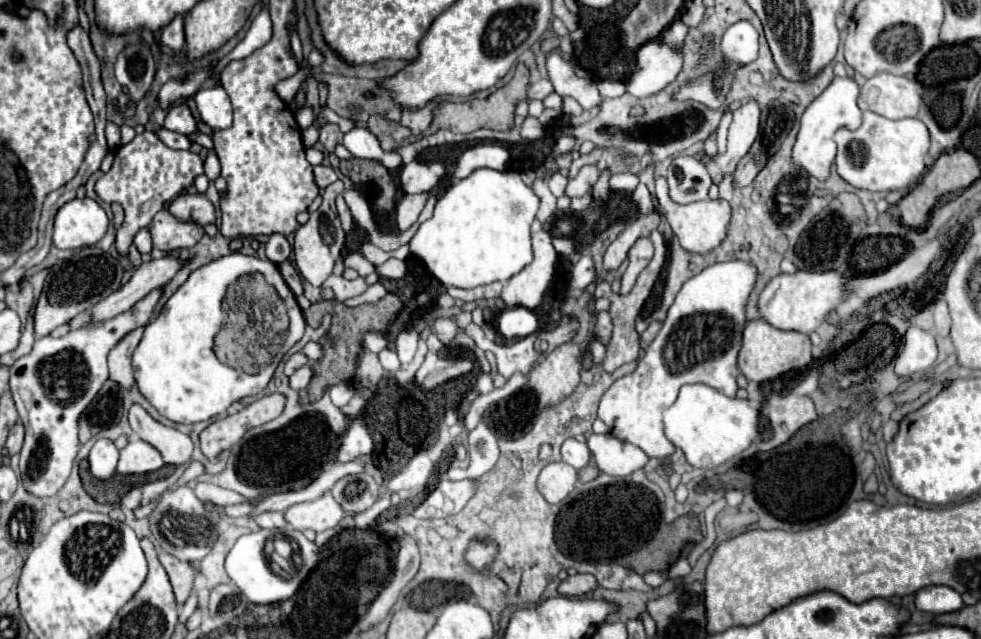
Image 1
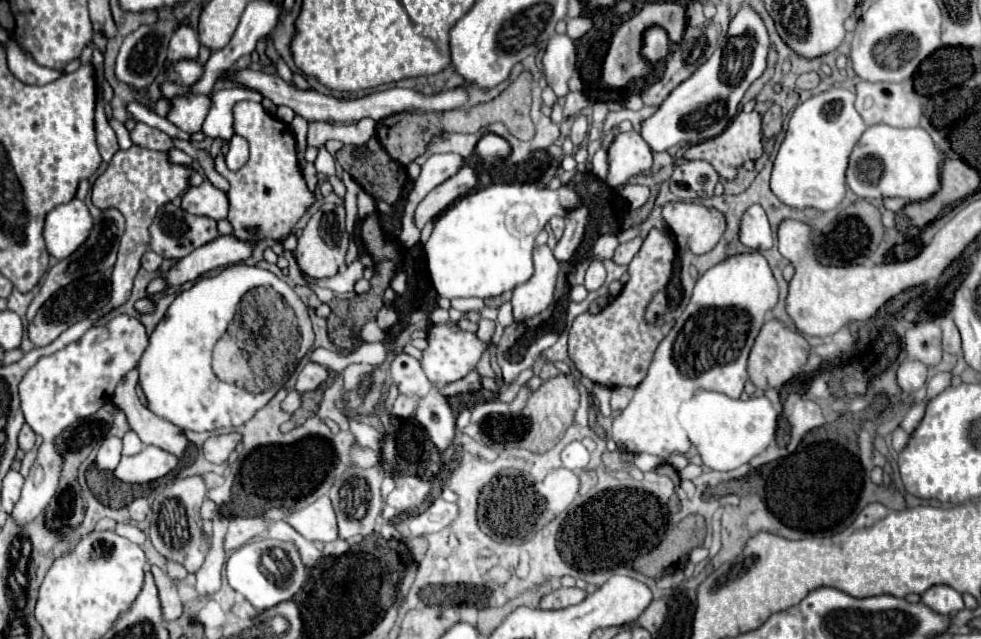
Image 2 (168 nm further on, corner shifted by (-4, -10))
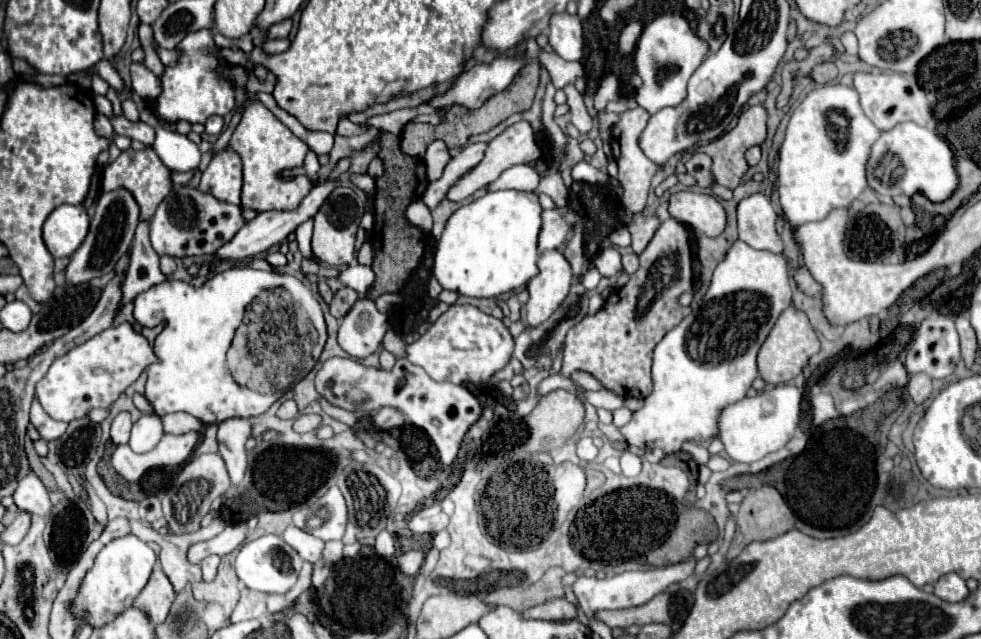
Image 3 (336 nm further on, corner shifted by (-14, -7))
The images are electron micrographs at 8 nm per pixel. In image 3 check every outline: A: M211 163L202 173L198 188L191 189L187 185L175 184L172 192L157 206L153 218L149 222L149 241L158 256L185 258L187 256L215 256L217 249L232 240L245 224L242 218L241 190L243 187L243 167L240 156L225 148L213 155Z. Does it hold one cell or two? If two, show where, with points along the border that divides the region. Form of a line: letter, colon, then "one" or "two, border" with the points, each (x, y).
A: two, border (196, 188), (201, 192), (210, 193), (219, 200), (240, 206)

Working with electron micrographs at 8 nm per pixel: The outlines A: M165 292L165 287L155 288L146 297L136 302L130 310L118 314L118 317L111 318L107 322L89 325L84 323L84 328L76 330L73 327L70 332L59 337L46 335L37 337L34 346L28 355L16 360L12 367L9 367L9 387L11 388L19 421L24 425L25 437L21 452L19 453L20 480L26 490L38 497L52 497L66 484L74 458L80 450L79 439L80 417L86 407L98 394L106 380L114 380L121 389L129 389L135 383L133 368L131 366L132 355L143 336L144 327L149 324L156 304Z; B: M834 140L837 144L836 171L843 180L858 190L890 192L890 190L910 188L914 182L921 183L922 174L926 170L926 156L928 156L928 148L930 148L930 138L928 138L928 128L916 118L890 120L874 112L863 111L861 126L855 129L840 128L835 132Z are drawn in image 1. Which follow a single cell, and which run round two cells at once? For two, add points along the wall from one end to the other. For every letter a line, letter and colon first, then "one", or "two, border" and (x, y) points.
A: two, border (143, 327), (139, 325), (128, 331), (109, 350), (106, 356), (109, 378)
B: one

